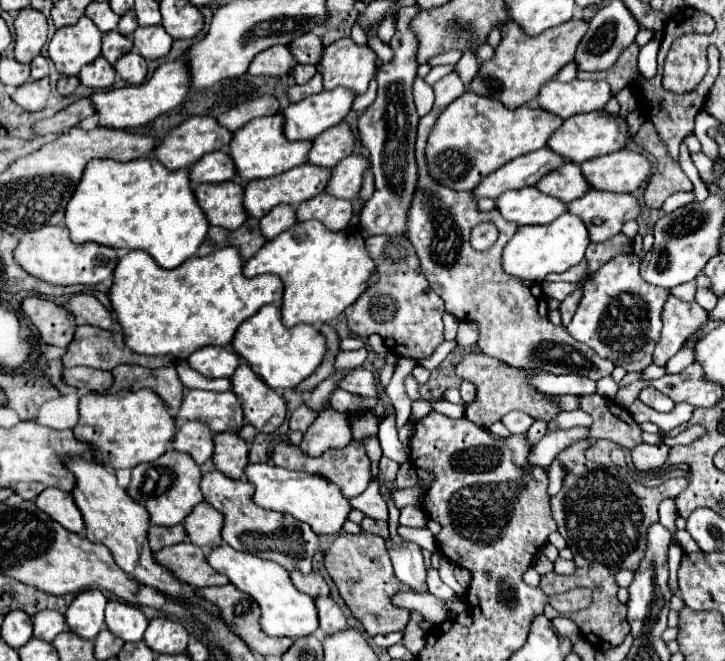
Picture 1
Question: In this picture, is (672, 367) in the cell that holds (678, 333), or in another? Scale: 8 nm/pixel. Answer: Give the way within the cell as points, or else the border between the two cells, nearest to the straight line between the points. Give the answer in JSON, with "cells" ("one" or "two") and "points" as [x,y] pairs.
{"cells":"two","points":[[666,366],[666,364],[681,350],[681,347],[687,342],[687,339],[689,339],[689,337],[699,327],[703,326]]}

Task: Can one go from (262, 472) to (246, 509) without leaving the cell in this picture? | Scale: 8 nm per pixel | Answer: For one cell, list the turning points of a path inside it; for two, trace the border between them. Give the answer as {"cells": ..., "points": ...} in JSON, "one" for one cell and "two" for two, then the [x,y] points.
{"cells":"two","points":[[248,480],[254,485],[253,501],[258,506],[271,511],[292,515],[295,519],[308,523],[311,529],[319,536]]}

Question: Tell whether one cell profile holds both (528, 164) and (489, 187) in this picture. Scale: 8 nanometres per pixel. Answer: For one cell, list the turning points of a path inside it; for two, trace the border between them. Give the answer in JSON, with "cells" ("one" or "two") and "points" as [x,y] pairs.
{"cells":"one","points":[[509,181]]}

